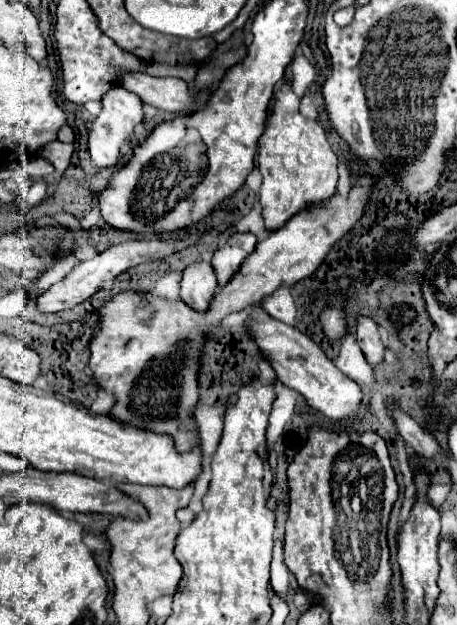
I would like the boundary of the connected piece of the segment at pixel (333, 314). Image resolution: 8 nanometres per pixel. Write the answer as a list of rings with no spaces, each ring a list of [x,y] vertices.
[[[326,308],[320,316],[322,320],[322,326],[324,326],[324,332],[330,340],[340,340],[344,334],[346,334],[346,320],[344,320],[344,310],[340,308]]]

